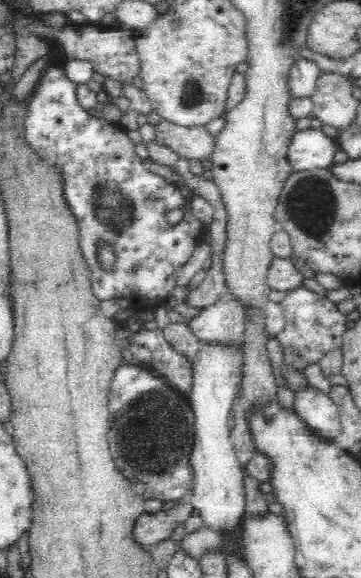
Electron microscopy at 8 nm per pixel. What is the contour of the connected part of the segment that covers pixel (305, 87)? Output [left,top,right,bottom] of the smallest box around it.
[287,60,320,99]

